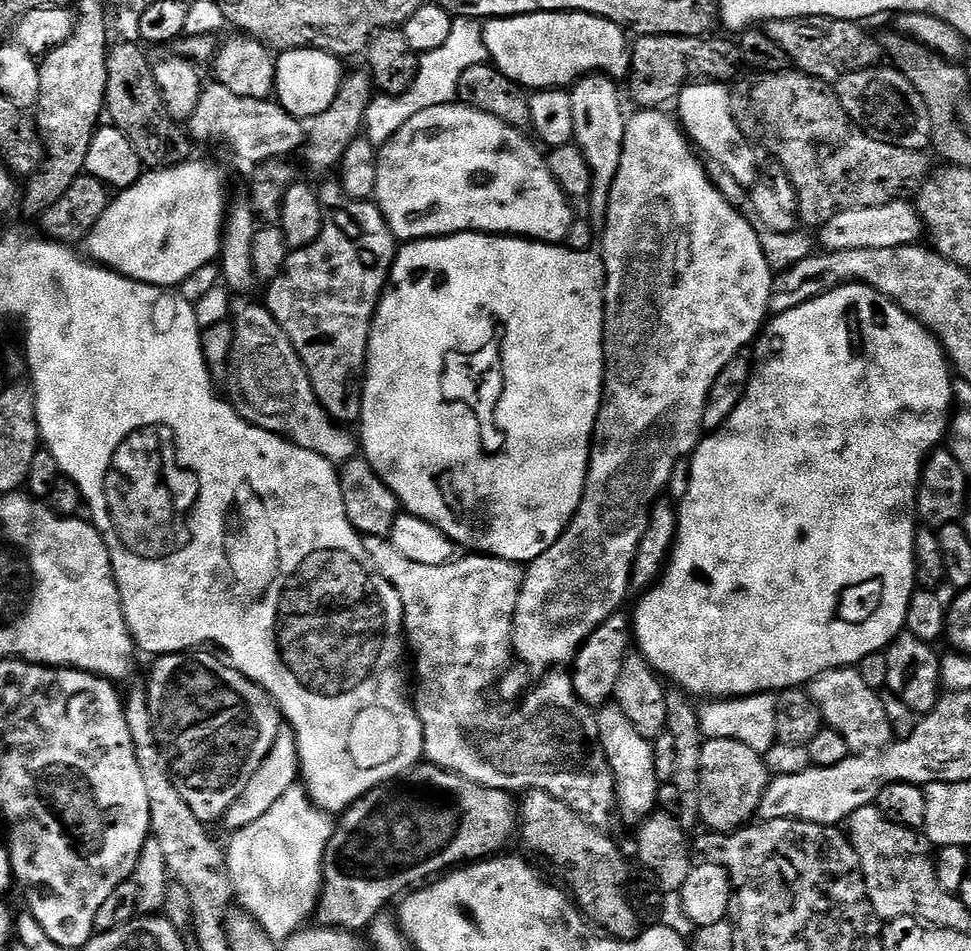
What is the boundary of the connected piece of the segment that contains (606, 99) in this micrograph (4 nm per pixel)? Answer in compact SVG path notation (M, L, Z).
M589 74L580 77L570 88L570 106L574 110L573 141L586 154L586 163L590 165L592 191L586 197L587 215L593 225L603 225L608 217L610 190L622 162L624 145L624 125L626 111L620 105L620 92L616 89L617 81L603 74Z

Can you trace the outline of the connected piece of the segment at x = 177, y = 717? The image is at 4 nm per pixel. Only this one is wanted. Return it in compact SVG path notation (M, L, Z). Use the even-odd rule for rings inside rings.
M189 650L161 656L155 661L152 677L146 680L156 742L164 751L178 794L186 798L190 810L205 822L219 821L230 810L242 790L246 790L246 782L254 778L258 766L262 766L266 754L270 754L270 746L274 746L274 738L278 738L278 730L282 727L280 709L275 700L232 667L227 659L211 656L208 652L211 651Z

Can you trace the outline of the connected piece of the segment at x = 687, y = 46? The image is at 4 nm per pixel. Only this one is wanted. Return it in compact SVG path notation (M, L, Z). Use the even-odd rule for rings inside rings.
M646 35L631 45L631 64L626 77L635 107L658 110L673 103L681 89L693 82L728 82L741 67L740 50L728 40L712 40L708 36Z

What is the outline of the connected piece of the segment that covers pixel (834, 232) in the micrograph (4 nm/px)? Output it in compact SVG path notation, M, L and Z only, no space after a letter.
M907 199L892 200L882 206L842 210L821 224L818 229L818 244L823 251L841 252L842 250L882 250L917 243L922 236L922 221L919 212Z

